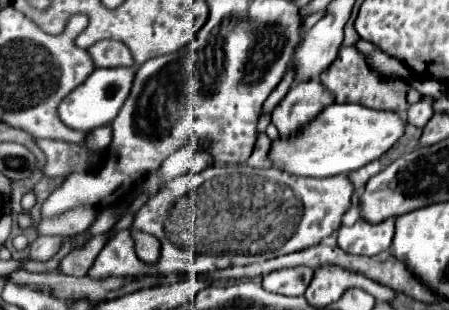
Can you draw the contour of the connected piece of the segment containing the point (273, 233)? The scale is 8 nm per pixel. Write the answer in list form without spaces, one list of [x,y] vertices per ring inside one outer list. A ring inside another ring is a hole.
[[[246,164],[212,166],[200,174],[186,174],[166,184],[156,196],[152,196],[134,216],[134,228],[156,236],[162,244],[156,264],[142,262],[134,252],[134,240],[130,230],[118,232],[106,242],[90,268],[90,278],[108,276],[144,276],[144,274],[202,274],[228,266],[244,266],[262,262],[274,256],[298,252],[320,244],[326,236],[340,228],[340,218],[352,204],[354,186],[346,174],[332,178],[300,178],[290,176],[278,168],[258,170]],[[214,178],[212,200],[212,232],[196,232],[190,244],[172,244],[164,232],[168,212],[184,194],[198,190],[204,182]]]

